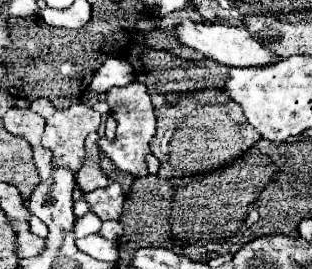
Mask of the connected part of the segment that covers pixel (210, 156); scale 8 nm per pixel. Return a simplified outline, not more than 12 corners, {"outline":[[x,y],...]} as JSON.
{"outline":[[219,89],[151,95],[159,179],[215,171],[261,135]]}

